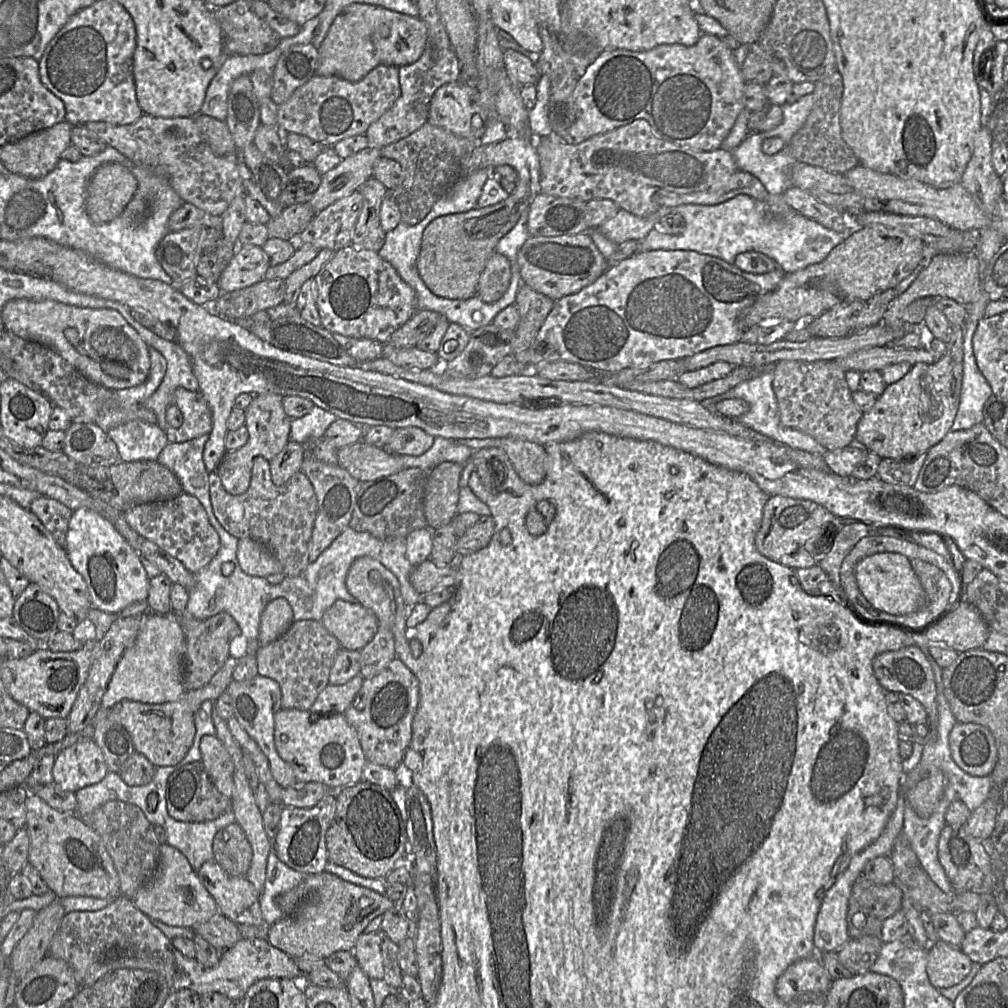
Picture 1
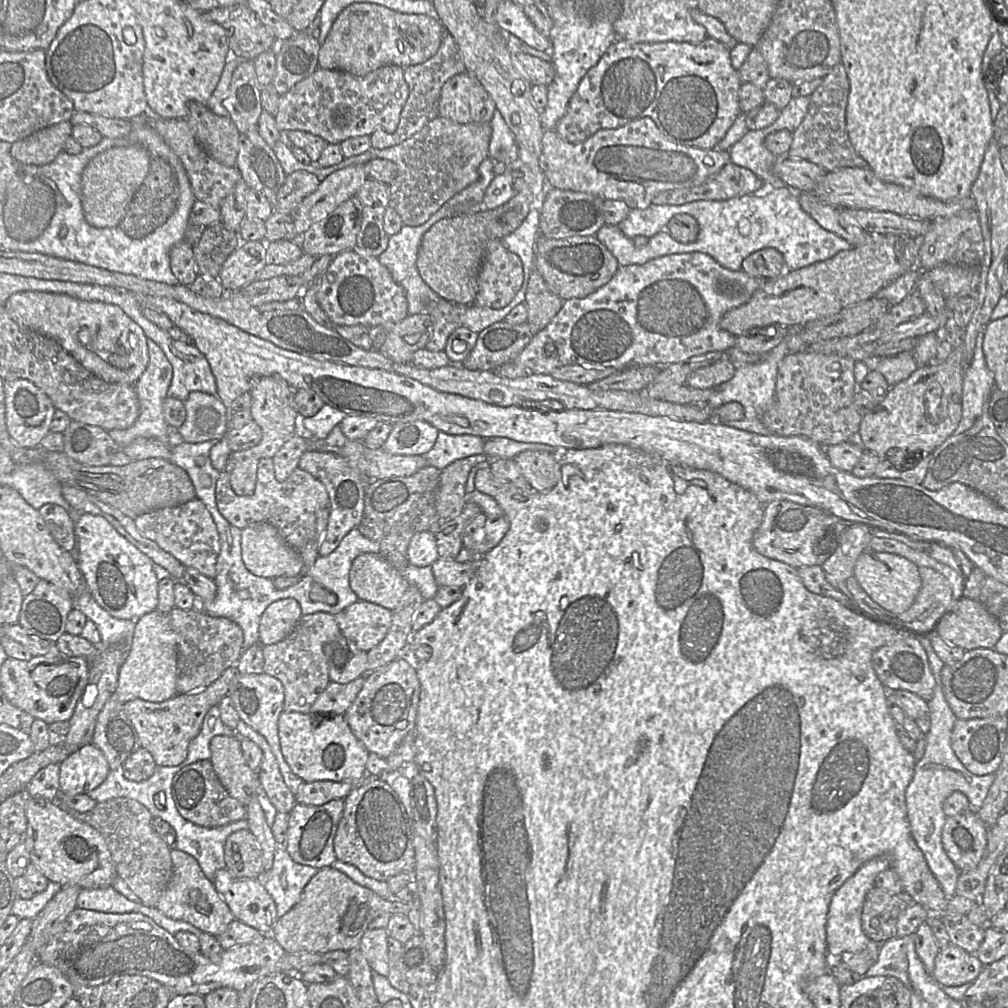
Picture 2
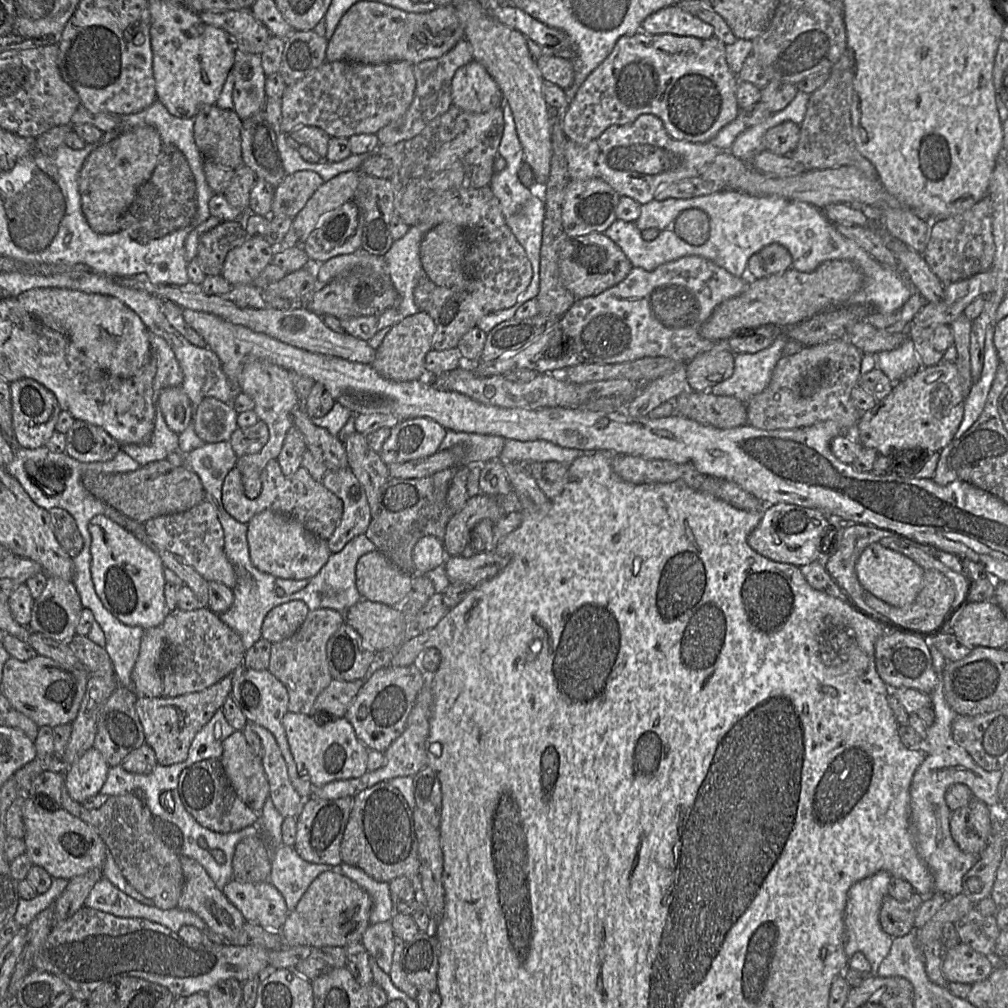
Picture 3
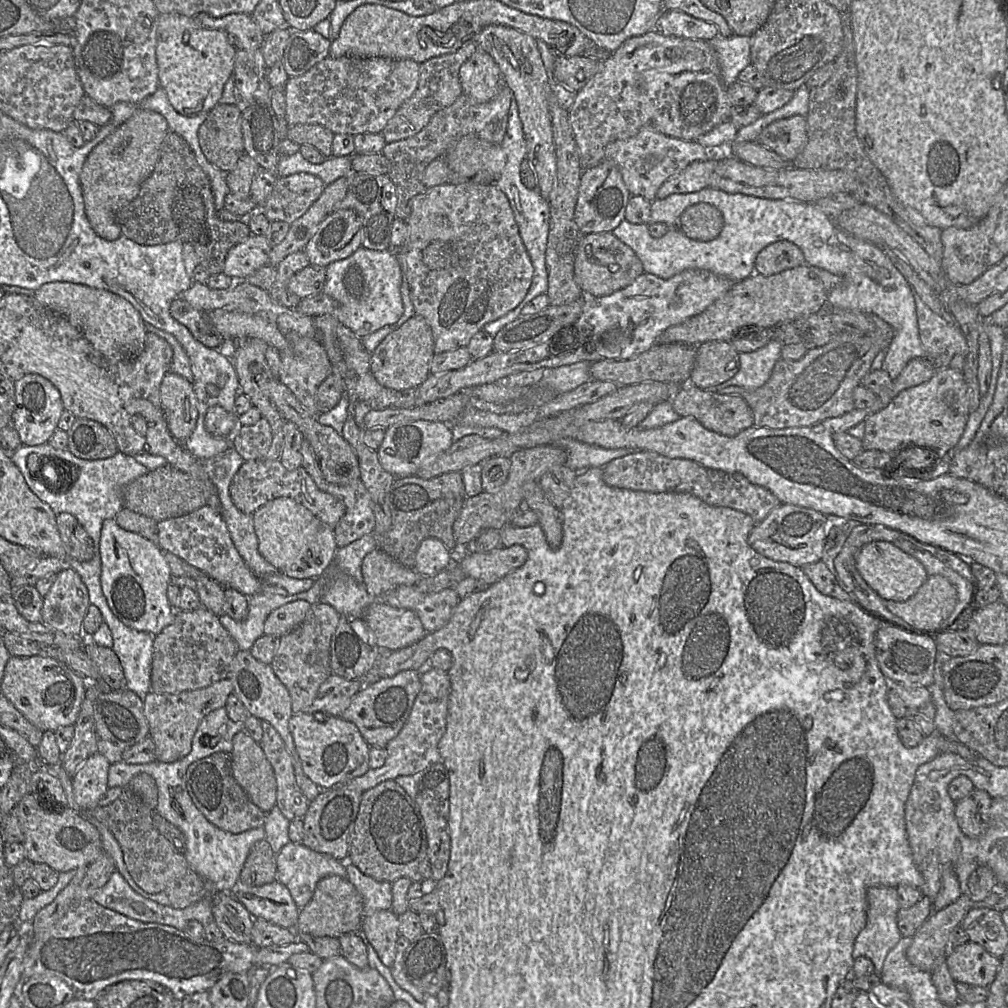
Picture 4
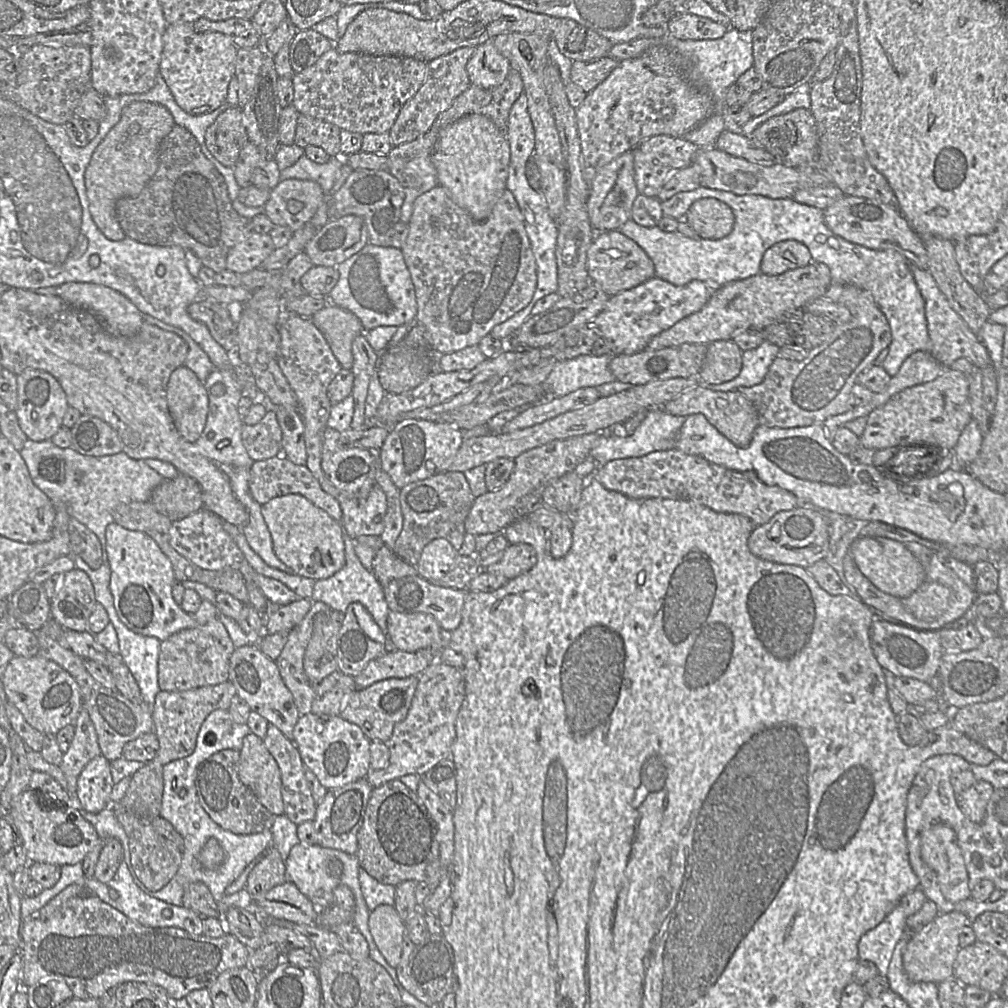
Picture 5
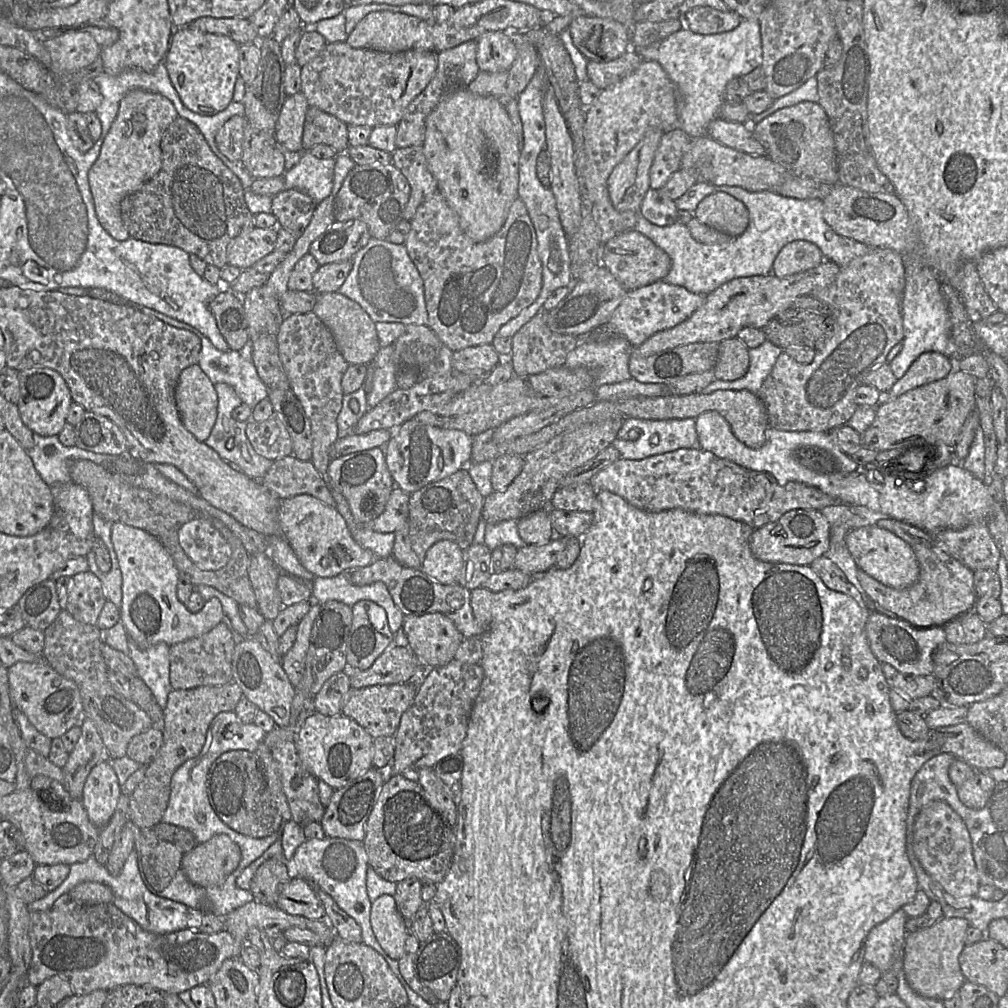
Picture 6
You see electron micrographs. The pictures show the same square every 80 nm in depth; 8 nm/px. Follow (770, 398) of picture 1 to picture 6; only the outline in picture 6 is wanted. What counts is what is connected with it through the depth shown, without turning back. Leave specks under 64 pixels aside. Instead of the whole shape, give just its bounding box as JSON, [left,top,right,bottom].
[698,340,783,394]

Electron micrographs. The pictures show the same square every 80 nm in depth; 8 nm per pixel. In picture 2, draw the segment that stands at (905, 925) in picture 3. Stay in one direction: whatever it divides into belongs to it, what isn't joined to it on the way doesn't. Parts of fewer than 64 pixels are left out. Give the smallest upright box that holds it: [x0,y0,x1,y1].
[862,887,913,944]

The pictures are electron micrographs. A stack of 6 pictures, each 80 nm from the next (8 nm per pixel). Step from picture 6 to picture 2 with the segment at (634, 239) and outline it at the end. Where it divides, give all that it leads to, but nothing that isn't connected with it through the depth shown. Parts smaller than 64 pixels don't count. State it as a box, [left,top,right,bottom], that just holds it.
[534,235,620,300]

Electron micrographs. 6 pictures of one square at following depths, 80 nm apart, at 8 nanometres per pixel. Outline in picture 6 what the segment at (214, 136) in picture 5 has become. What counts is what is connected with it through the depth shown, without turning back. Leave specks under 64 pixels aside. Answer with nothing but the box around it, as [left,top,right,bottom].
[216,115,245,162]

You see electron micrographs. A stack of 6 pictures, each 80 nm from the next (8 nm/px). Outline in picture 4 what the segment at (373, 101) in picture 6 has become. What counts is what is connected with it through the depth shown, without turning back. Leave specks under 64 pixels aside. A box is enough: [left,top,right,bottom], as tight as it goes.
[284,55,420,135]

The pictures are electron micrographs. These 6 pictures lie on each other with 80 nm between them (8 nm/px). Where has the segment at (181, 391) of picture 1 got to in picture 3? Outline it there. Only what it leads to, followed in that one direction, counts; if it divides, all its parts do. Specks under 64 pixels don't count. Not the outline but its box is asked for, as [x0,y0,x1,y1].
[192,397,238,443]

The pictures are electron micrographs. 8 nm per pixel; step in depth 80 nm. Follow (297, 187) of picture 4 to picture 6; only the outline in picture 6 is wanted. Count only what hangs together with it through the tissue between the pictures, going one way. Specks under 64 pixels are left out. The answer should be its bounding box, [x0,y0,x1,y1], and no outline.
[271,189,317,239]

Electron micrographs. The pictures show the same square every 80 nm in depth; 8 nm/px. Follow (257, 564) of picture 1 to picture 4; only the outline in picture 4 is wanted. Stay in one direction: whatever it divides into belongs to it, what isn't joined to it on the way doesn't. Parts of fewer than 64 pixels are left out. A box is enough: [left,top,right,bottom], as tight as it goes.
[253,498,338,579]

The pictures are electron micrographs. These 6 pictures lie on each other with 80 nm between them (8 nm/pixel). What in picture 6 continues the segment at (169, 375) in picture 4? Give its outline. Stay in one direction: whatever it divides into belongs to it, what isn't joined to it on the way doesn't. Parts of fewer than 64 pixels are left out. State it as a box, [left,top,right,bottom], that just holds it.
[175,364,218,442]

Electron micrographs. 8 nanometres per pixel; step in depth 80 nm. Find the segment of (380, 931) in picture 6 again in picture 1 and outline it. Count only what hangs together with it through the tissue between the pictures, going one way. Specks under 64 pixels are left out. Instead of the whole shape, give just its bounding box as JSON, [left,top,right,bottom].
[353,933,384,980]

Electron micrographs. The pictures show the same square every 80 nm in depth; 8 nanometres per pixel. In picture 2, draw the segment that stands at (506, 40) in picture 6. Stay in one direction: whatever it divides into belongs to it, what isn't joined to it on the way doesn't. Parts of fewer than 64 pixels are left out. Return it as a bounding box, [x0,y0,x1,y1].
[439,72,495,124]

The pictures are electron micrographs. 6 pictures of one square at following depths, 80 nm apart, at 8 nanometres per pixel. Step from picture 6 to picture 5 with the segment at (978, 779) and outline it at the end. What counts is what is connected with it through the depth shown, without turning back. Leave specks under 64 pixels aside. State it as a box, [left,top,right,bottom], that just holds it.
[956,780,993,824]

